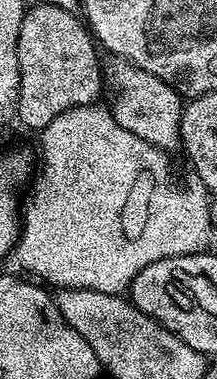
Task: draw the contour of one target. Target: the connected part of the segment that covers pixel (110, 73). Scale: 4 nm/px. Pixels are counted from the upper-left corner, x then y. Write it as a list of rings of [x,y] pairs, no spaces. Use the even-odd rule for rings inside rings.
[[[110,58],[110,61],[107,59],[104,64],[104,84],[108,89],[108,96],[110,92],[111,100],[110,104],[108,103],[108,111],[114,115],[114,121],[120,126],[124,126],[124,130],[132,130],[132,134],[136,134],[136,138],[144,138],[144,142],[152,142],[152,146],[157,148],[165,148],[167,150],[177,149],[179,147],[182,135],[180,134],[180,122],[182,121],[182,109],[184,107],[183,97],[178,93],[178,91],[172,86],[168,86],[159,76],[153,76],[148,74],[148,70],[144,70],[140,66],[130,63],[128,60],[121,58]]]

